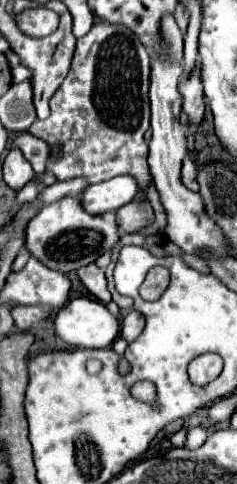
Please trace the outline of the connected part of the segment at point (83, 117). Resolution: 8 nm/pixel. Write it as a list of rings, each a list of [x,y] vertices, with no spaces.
[[[96,22],[92,30],[78,38],[76,54],[72,58],[70,72],[62,82],[60,90],[54,94],[50,108],[50,118],[42,122],[34,122],[30,128],[32,134],[52,144],[62,144],[62,158],[48,160],[48,170],[56,174],[58,180],[70,178],[86,178],[90,184],[110,180],[120,174],[130,174],[140,184],[140,194],[136,200],[144,200],[144,186],[150,182],[148,172],[148,144],[144,140],[146,130],[150,128],[150,102],[148,102],[148,88],[150,88],[150,56],[140,40],[126,28],[126,26],[112,26],[106,22]]]

